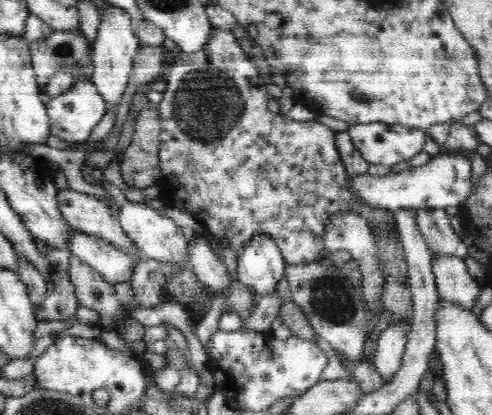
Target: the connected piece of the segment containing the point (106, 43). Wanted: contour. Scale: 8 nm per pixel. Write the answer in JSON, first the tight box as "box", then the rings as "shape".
{"box":[90,4,140,108],"shape":[[[108,4],[101,11],[99,31],[91,43],[90,57],[93,62],[93,75],[90,81],[96,86],[98,93],[104,98],[106,108],[118,108],[126,90],[134,56],[140,48],[140,41],[134,33],[134,20],[128,12]]]}

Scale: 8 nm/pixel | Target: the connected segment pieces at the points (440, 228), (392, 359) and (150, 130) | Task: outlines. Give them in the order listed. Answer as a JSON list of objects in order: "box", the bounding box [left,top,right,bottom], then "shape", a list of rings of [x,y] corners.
[{"box":[417,207,467,256],"shape":[[[444,207],[417,209],[417,224],[429,251],[437,256],[467,256],[466,245],[451,228],[450,216]]]},{"box":[374,323,408,384],"shape":[[[389,323],[379,334],[374,361],[376,371],[384,379],[384,384],[391,381],[395,372],[398,372],[408,337],[406,323]]]},{"box":[121,109,160,189],"shape":[[[142,109],[135,118],[134,134],[121,162],[121,175],[130,187],[145,189],[160,179],[159,109]]]}]

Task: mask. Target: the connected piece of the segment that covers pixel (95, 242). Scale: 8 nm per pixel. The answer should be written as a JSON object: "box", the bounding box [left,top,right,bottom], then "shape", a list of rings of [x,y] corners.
{"box":[68,230,134,285],"shape":[[[73,230],[68,238],[68,251],[89,264],[112,285],[131,282],[134,274],[134,259],[103,238],[93,237]]]}

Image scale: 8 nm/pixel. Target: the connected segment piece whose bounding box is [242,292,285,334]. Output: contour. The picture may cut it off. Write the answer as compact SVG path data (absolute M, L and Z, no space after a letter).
M274 292L256 295L255 299L257 301L255 309L250 315L250 318L246 318L246 320L243 321L242 329L269 334L272 321L278 317L278 312L280 312L280 308L282 308L282 300L285 298L280 297Z

